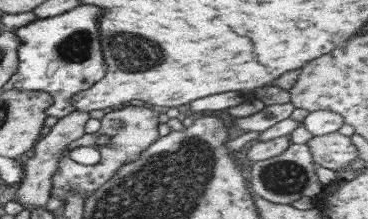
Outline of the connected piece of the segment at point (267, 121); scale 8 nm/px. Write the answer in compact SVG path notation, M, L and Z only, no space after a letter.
M291 102L268 105L255 114L243 116L243 118L233 118L231 125L233 125L233 129L236 127L236 129L243 129L246 132L262 132L269 127L273 127L276 123L289 118L294 108Z

